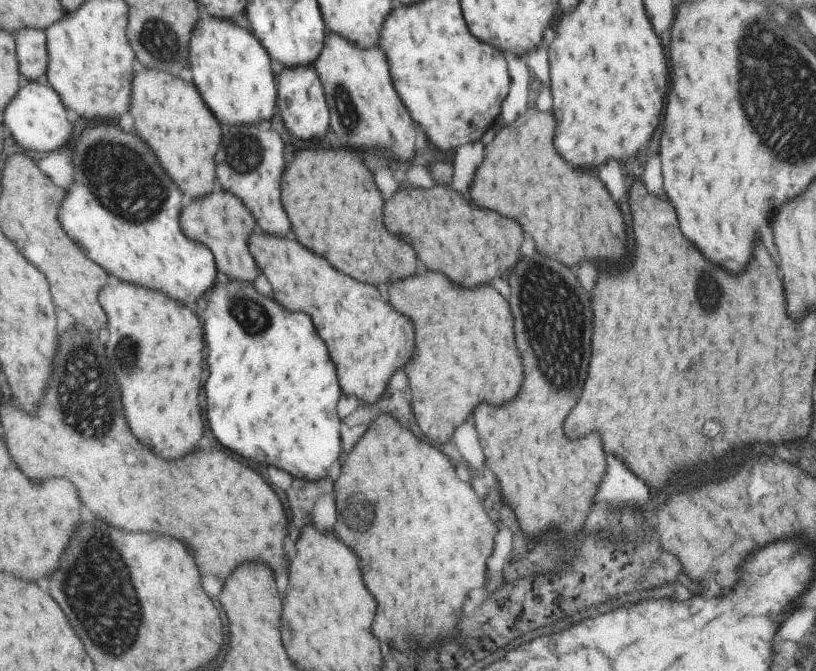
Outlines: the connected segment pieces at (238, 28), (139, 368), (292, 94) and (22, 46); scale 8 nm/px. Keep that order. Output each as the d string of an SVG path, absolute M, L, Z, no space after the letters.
M212 16L201 20L200 30L195 32L196 38L192 38L192 72L196 76L194 82L222 126L230 129L232 126L259 125L264 120L274 120L278 106L278 82L274 74L274 61L263 42L238 21L225 21Z
M116 275L101 295L110 316L110 350L124 390L124 406L134 434L166 460L186 458L200 448L206 432L200 404L204 380L204 322L198 314L161 291L120 280Z
M315 66L286 67L281 70L280 110L287 128L302 140L324 138L330 132L330 106L326 100L323 79Z
M27 28L15 34L19 43L21 70L26 81L47 80L51 52L47 31Z

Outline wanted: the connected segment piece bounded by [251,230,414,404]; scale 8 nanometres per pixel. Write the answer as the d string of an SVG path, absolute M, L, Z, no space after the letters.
M258 230L251 242L260 268L274 284L276 300L290 310L306 310L306 314L312 314L316 326L320 326L320 334L324 334L332 358L340 366L344 392L374 404L386 390L390 376L414 354L412 322L382 302L374 286L344 276L326 258L310 252L298 240L276 238Z

